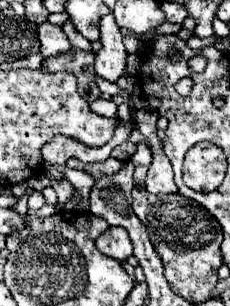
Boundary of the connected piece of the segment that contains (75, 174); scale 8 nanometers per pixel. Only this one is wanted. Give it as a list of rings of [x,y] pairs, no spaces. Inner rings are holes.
[[[56,165],[56,169],[58,169],[74,187],[80,189],[80,195],[82,195],[80,209],[82,209],[82,211],[88,211],[88,193],[90,193],[90,189],[92,189],[92,185],[94,185],[94,179],[92,179],[88,173],[80,171],[80,169],[70,169],[70,167],[66,167],[66,165]]]

